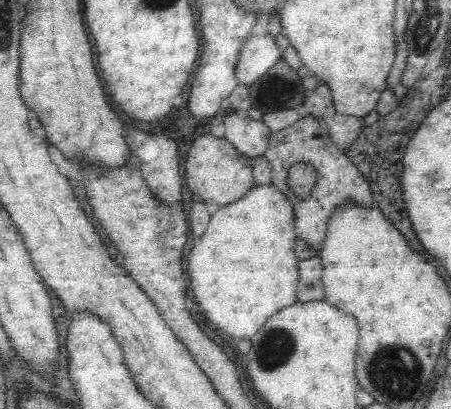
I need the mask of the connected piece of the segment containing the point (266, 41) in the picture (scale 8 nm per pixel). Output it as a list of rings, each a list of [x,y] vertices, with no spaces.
[[[266,33],[263,36],[251,34],[243,43],[235,77],[237,82],[249,86],[281,59],[281,49],[277,46],[274,37]]]

